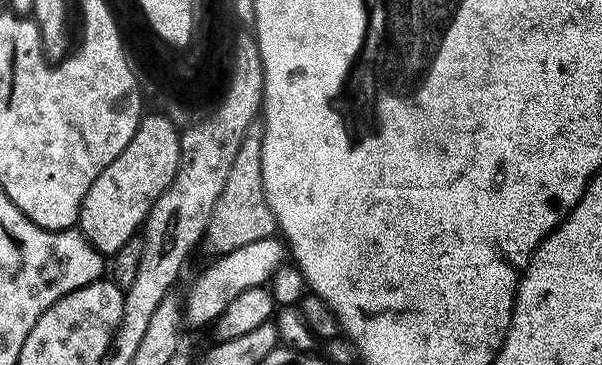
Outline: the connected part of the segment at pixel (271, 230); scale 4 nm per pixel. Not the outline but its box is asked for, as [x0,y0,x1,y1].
[205,123,276,253]

